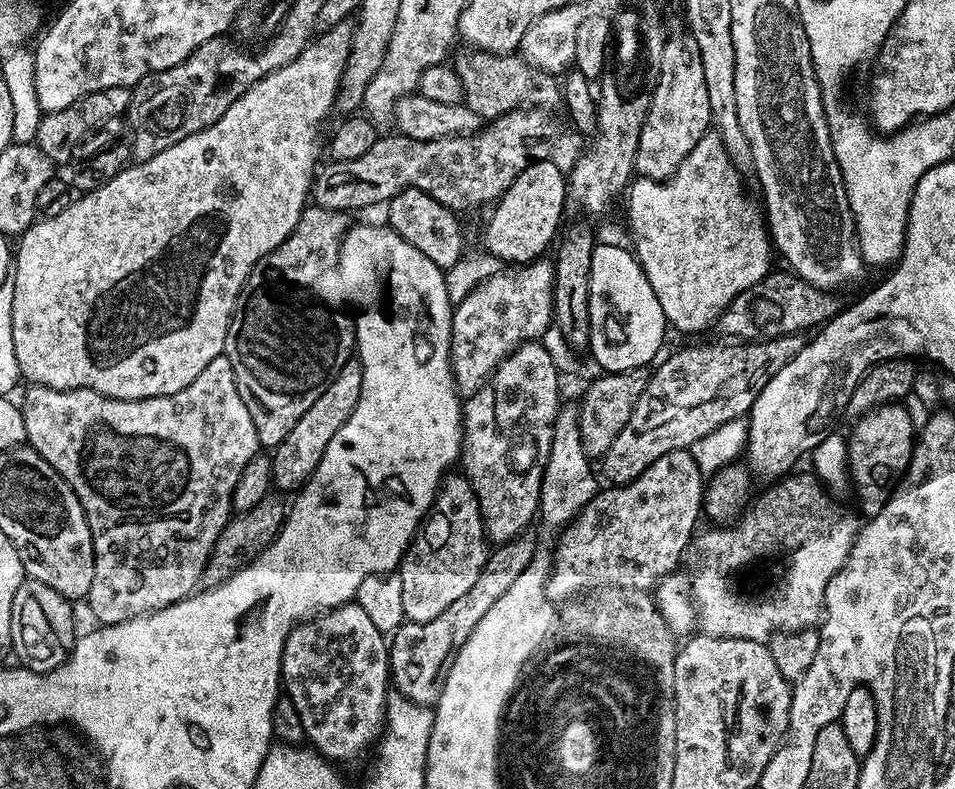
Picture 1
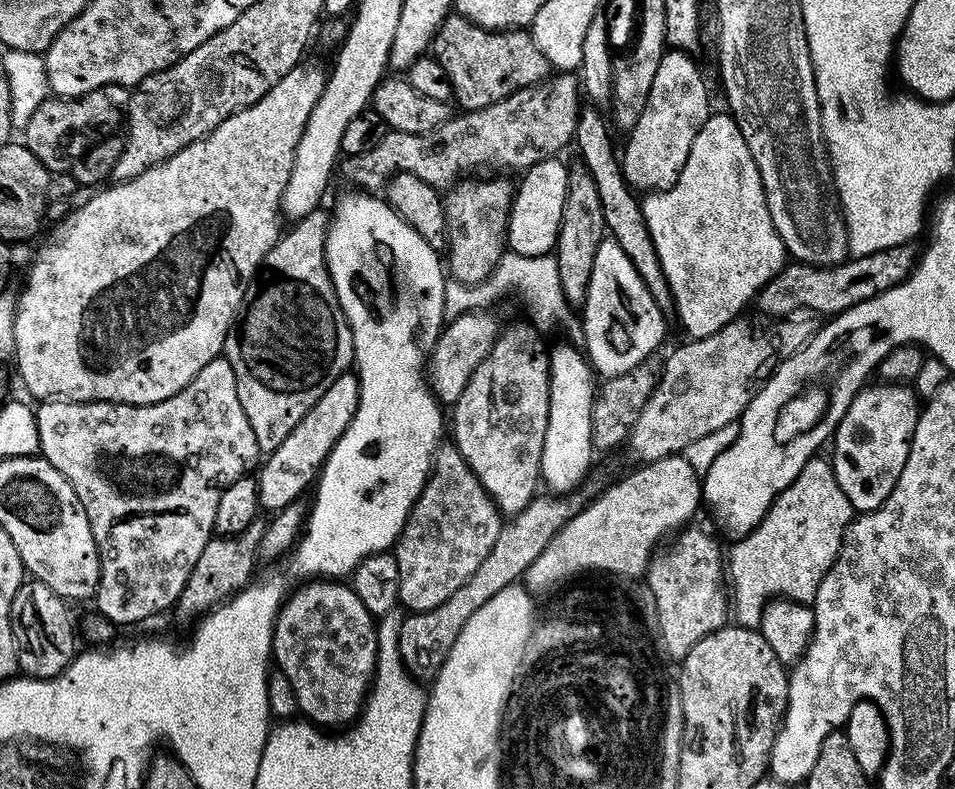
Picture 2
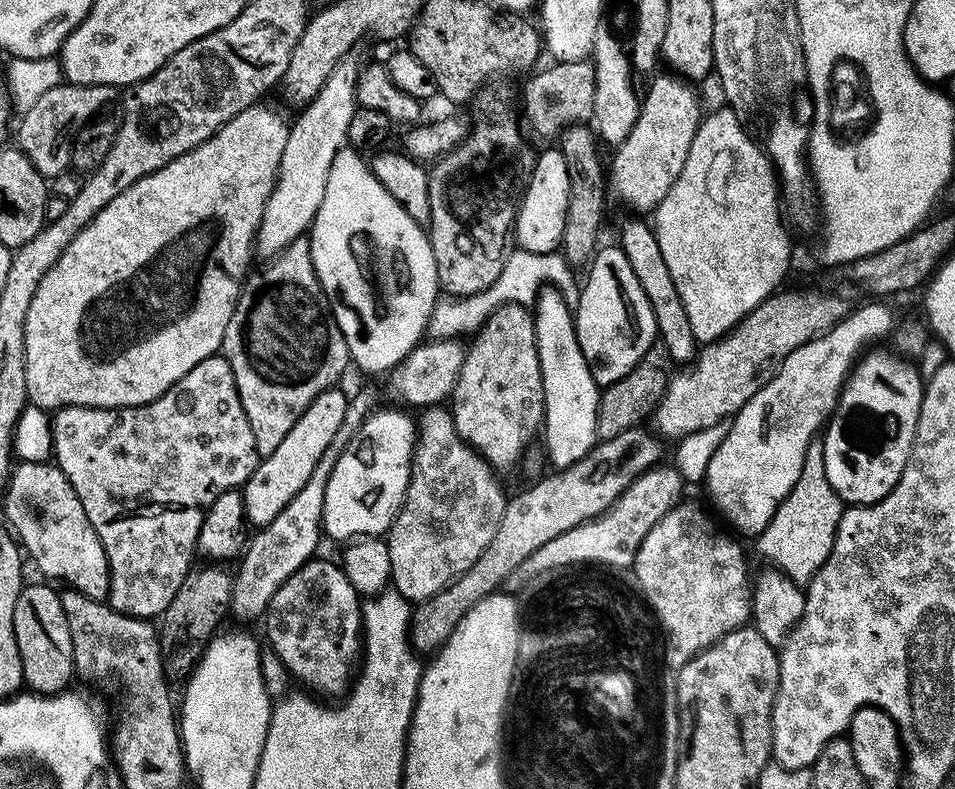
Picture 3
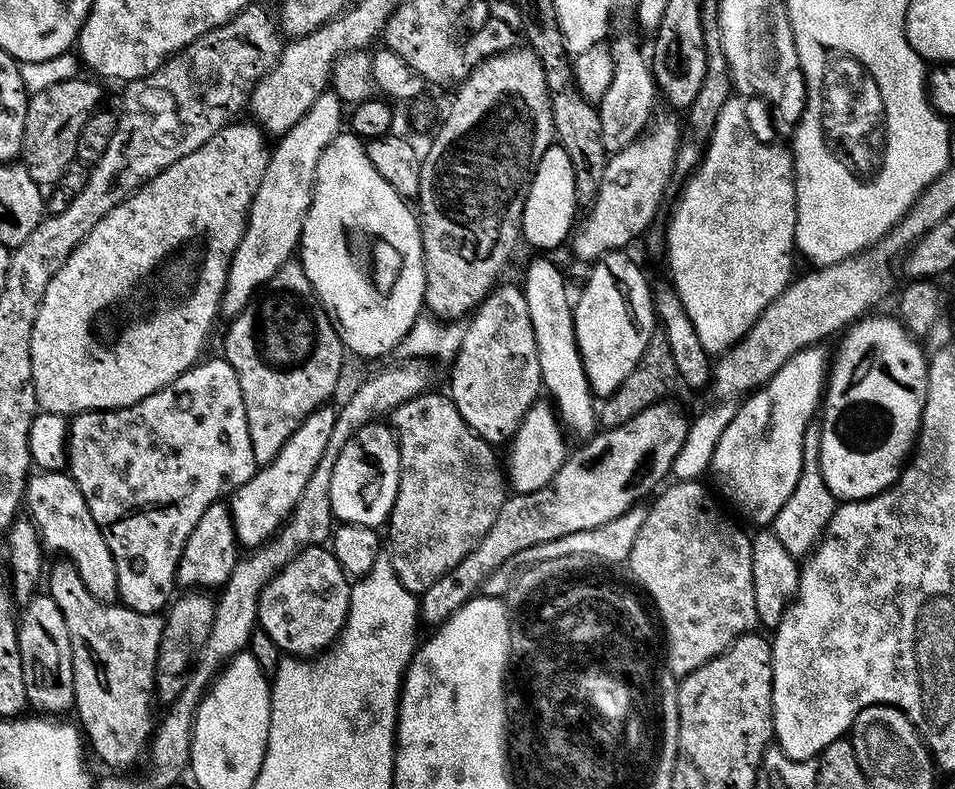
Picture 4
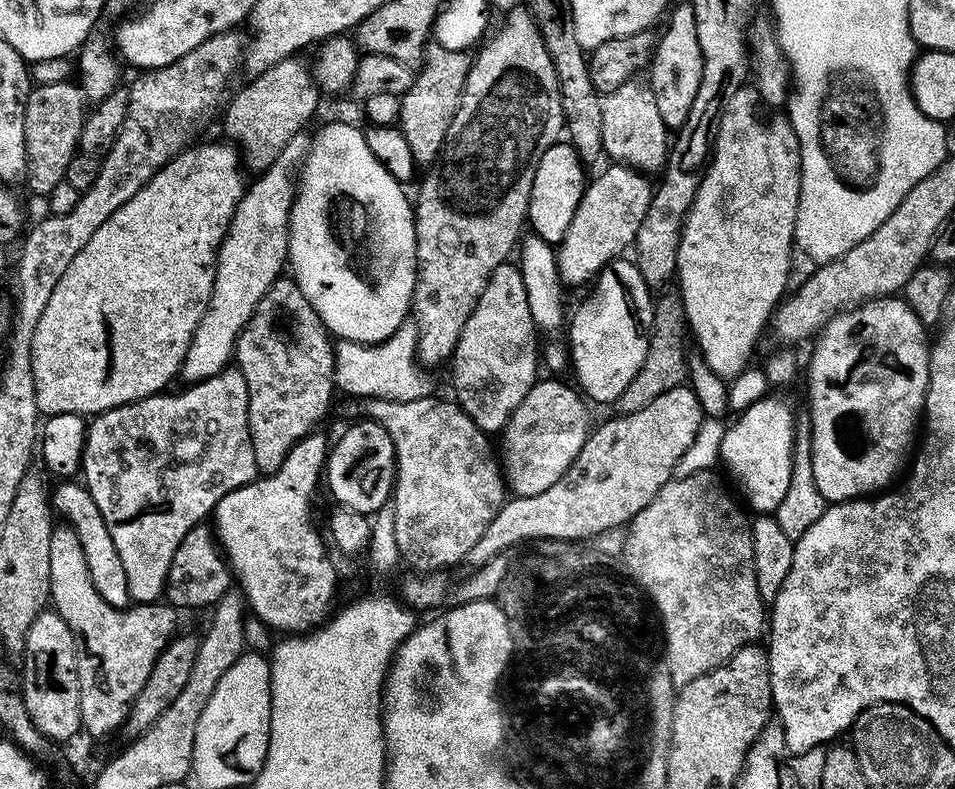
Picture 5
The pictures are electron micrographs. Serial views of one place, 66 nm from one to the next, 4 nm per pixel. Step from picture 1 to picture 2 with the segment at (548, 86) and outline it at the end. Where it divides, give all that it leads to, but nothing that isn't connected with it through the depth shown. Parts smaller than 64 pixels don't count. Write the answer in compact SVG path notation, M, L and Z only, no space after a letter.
M449 14L432 38L431 55L446 70L450 78L455 103L461 104L464 112L482 110L499 100L505 100L523 88L549 79L548 59L532 42L531 31L501 30L489 32L472 24L465 16Z

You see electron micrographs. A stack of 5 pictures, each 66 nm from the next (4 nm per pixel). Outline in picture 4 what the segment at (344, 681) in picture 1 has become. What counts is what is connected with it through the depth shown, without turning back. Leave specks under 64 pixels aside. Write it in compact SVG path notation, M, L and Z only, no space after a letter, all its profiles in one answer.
M327 547L299 552L262 590L256 619L258 627L279 646L281 653L301 658L327 652L348 621L352 584L350 577Z

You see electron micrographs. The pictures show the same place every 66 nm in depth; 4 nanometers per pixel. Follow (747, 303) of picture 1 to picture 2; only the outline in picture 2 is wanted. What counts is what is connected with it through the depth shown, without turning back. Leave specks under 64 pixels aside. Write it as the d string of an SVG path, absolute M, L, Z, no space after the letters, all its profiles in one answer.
M909 242L902 246L890 246L886 250L878 250L874 254L857 256L855 258L845 259L843 264L833 264L827 268L817 268L811 264L801 264L799 262L785 263L784 268L762 290L756 294L754 308L764 315L764 318L788 318L799 308L805 308L805 313L816 314L812 312L821 312L824 318L837 316L839 312L845 312L848 308L858 306L858 302L866 302L894 286L898 286L904 279L912 273L918 259L918 248L915 243Z

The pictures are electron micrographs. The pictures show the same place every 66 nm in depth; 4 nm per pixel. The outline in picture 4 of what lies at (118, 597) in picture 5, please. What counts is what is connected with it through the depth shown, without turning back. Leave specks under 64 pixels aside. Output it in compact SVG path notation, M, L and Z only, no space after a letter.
M37 471L29 475L28 486L24 490L23 503L27 515L40 531L40 538L45 549L52 548L63 559L72 561L78 570L82 582L86 582L86 590L94 594L103 604L115 604L118 600L118 570L114 566L114 554L110 554L110 546L106 546L106 538L102 538L102 530L98 530L98 522L90 514L86 506L86 498L82 498L82 490L73 482L67 471Z

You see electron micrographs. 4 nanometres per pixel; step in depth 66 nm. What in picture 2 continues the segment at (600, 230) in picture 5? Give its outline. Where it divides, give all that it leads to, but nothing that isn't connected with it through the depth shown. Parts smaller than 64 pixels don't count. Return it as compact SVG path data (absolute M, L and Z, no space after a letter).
M665 51L650 85L650 98L646 98L646 106L638 122L627 133L628 145L624 152L622 148L624 177L633 189L641 193L665 192L676 184L682 174L682 166L686 166L690 146L694 146L698 130L702 130L710 115L708 88L704 85L699 66L692 59L687 52Z

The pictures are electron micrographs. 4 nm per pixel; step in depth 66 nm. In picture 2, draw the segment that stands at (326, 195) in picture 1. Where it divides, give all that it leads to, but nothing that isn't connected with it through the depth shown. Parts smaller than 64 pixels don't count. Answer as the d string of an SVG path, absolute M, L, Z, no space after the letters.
M556 74L549 79L541 80L539 84L518 90L505 100L494 102L482 110L464 112L459 114L460 116L453 115L445 124L426 134L406 134L389 130L382 138L382 142L374 146L374 150L366 150L366 154L361 156L347 157L343 161L342 172L344 168L345 178L360 190L383 189L397 172L414 174L414 178L422 178L422 182L430 182L430 186L444 190L457 183L462 174L475 173L472 172L475 168L484 168L487 164L493 164L496 170L504 170L500 168L527 170L538 162L553 159L567 144L569 147L573 143L582 107L580 96L582 100L582 84L575 75Z

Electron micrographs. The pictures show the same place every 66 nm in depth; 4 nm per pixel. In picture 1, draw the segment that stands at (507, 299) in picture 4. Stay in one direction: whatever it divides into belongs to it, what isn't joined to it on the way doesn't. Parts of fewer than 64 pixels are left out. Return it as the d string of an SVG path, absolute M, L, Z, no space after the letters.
M529 342L520 344L516 347L509 356L504 357L504 360L498 367L492 371L491 376L482 387L470 397L463 401L462 411L464 414L464 443L462 445L462 468L463 475L467 476L468 481L474 486L474 494L478 498L478 506L480 513L484 519L484 529L488 535L489 541L493 545L499 546L516 539L525 531L531 520L537 519L540 511L540 491L542 490L542 478L544 477L544 467L550 458L550 446L554 442L554 430L556 429L556 418L560 415L562 401L560 401L560 376L556 361L550 358L550 354L546 354L543 343Z

